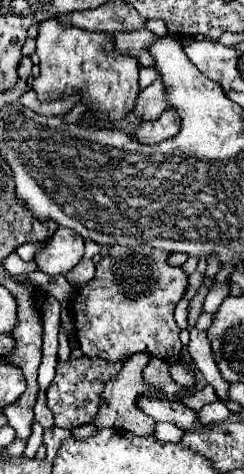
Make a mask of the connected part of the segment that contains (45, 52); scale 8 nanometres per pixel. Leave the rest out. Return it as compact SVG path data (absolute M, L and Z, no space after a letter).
M48 18L38 28L36 54L40 56L40 76L32 82L40 100L54 100L72 90L80 90L88 98L88 108L102 118L122 120L140 92L138 60L112 50L112 34L76 30L76 26L60 26L56 18Z

